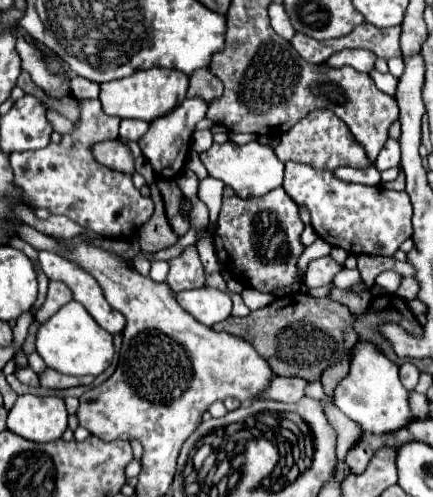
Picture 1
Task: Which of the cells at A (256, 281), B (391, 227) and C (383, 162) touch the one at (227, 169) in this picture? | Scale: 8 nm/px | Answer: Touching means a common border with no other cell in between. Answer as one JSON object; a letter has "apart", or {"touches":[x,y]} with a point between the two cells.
{"A":{"touches":[250,197]},"B":{"touches":[283,175]},"C":"apart"}

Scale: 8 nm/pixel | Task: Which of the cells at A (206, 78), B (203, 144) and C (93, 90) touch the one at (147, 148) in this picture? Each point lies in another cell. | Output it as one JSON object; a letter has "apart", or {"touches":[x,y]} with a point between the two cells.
{"A":{"touches":[198,98]},"B":{"touches":[191,139]},"C":"apart"}

